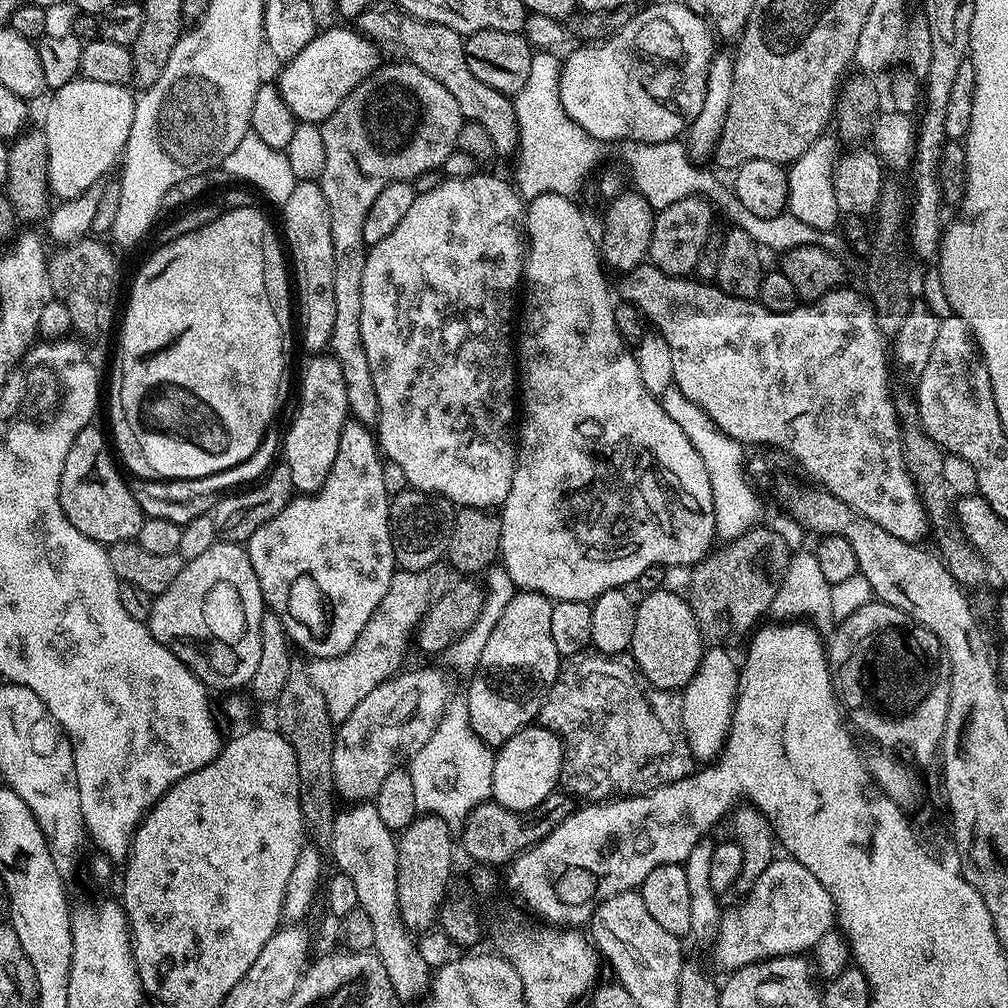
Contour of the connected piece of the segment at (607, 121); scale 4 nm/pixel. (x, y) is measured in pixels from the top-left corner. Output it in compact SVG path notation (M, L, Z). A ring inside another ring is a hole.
M676 2L676 4L652 4L649 8L644 8L641 12L637 11L633 14L626 22L626 26L622 26L622 30L618 30L618 34L614 34L609 40L605 40L603 44L580 46L577 52L569 54L568 60L566 56L560 69L562 106L566 110L566 114L570 114L570 118L574 122L578 122L578 126L582 126L582 130L586 130L586 134L590 134L594 139L601 142L616 140L615 142L653 144L654 142L666 142L667 140L683 137L687 133L689 124L694 122L694 118L698 118L698 110L702 110L702 98L706 98L708 71L714 55L712 40L714 41L714 32L709 21L703 15L688 9L682 2Z

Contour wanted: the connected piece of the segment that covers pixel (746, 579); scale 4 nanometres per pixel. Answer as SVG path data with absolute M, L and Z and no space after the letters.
M763 526L752 528L738 539L720 547L692 568L692 585L688 600L698 622L700 636L709 647L728 646L730 642L740 639L764 612L766 614L771 609L780 579L792 557L787 542L778 533Z

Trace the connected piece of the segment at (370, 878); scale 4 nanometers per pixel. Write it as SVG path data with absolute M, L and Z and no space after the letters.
M360 802L355 806L348 806L345 810L337 811L336 821L334 822L334 834L330 851L336 859L335 867L346 874L346 878L351 878L354 886L358 890L358 906L370 914L370 922L374 926L374 951L380 957L382 967L386 969L386 974L390 978L390 986L394 986L394 994L397 1001L425 999L430 985L434 979L433 973L428 972L428 960L420 953L420 948L415 944L413 937L408 931L408 927L402 922L400 911L398 910L398 843L397 837L392 829L378 818L378 810L375 803Z

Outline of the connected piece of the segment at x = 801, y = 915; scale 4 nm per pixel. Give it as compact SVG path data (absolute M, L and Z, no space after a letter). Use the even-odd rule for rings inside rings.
M791 858L773 860L747 895L733 908L725 907L720 914L720 925L716 927L714 943L711 945L716 960L727 970L757 964L760 960L773 960L775 956L799 956L807 953L822 938L822 934L833 931L836 924L836 907L822 882L806 870L806 866Z

